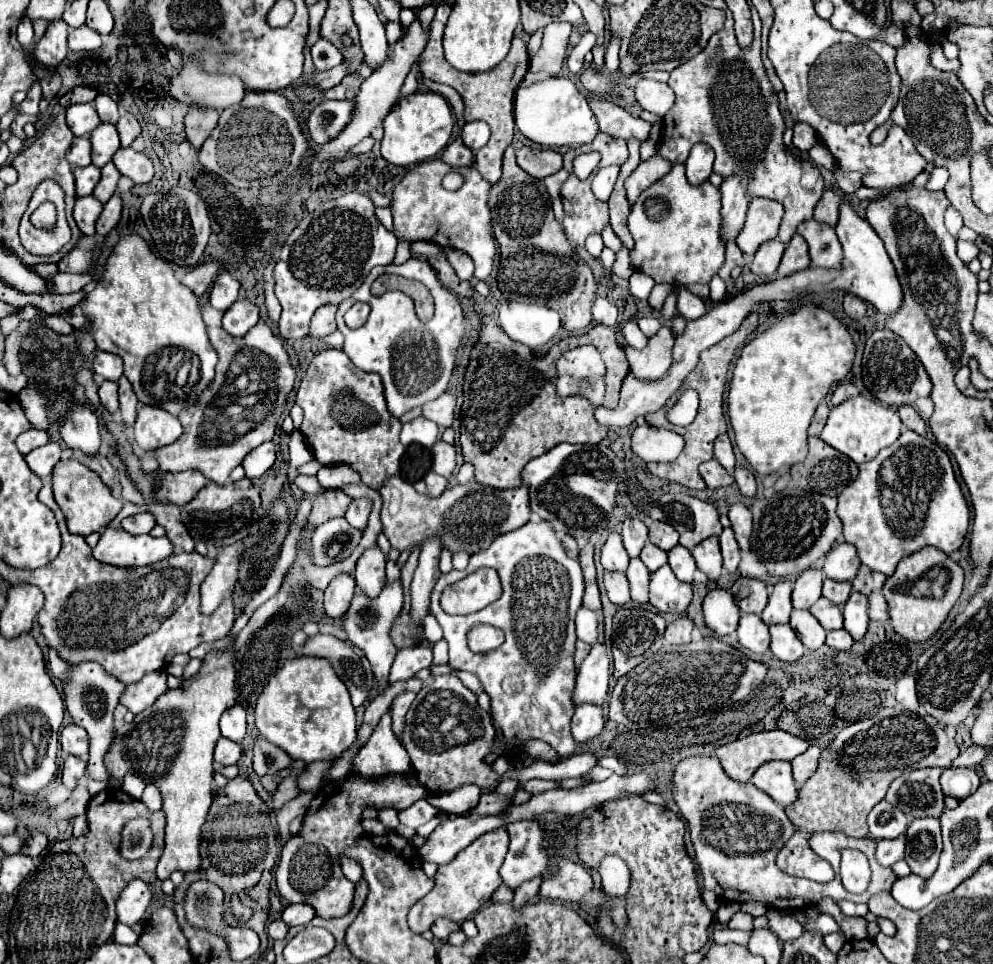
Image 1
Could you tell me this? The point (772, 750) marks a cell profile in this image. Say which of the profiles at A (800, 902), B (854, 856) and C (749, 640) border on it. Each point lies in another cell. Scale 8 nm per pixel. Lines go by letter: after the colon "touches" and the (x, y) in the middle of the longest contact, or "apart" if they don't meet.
A: touches (726, 774)
B: apart
C: apart

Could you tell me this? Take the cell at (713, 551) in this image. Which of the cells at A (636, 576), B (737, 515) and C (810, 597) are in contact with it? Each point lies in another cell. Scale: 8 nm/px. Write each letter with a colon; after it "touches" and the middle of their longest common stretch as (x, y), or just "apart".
A: apart
B: apart
C: apart

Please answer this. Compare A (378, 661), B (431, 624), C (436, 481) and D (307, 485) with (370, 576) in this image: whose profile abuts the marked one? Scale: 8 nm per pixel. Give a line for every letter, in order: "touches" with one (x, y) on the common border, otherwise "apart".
A: touches (372, 597)
B: apart
C: apart
D: apart

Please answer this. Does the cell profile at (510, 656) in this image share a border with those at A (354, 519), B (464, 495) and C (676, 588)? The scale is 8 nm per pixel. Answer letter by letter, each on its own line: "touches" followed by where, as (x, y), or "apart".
A: apart
B: touches (499, 534)
C: apart

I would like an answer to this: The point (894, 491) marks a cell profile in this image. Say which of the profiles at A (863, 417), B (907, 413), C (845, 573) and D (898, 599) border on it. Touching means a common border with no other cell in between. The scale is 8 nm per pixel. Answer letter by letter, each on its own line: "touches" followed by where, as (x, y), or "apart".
A: touches (882, 448)
B: touches (914, 431)
C: touches (855, 549)
D: touches (916, 552)

